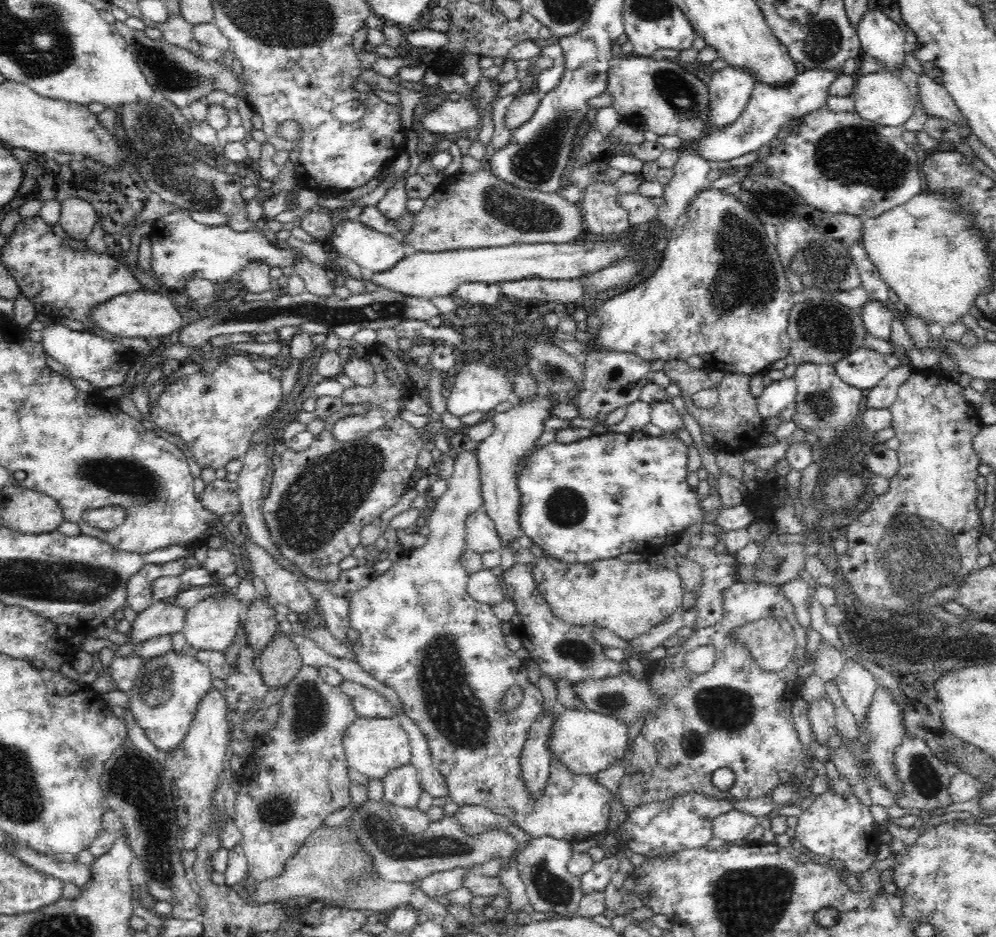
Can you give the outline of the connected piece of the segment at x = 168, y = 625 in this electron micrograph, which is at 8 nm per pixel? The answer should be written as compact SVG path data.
M152 601L152 604L142 610L138 614L138 618L132 622L132 628L130 628L130 634L126 636L132 644L140 644L150 638L156 638L162 635L172 635L181 633L184 627L184 620L186 620L186 611L182 607L178 607L169 601Z

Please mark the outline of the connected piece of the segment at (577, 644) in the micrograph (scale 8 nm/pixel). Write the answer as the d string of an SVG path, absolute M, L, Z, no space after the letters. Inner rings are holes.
M515 562L502 576L505 595L510 595L515 605L516 614L512 616L510 622L513 634L520 637L524 648L528 650L533 672L541 676L550 676L555 684L566 679L571 685L588 679L613 678L622 674L626 669L625 662L608 658L604 653L604 647L594 639L591 629L562 622L552 613L548 602L537 590L537 583L533 578L535 564L536 562L533 564Z

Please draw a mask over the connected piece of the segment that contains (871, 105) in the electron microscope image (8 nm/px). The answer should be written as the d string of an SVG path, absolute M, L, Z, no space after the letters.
M874 72L872 74L856 75L856 86L851 98L855 110L864 119L881 126L898 127L904 125L915 114L918 97L912 95L907 85L891 72Z

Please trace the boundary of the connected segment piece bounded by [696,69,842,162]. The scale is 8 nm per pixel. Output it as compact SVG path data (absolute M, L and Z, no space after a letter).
M826 69L806 70L796 76L790 88L773 89L772 86L757 84L752 97L743 114L724 130L718 130L700 142L696 142L698 155L708 162L724 162L732 160L754 151L758 151L765 144L769 144L782 131L788 130L788 122L799 119L810 111L819 110L827 105L830 84L838 78L842 71L828 71Z

